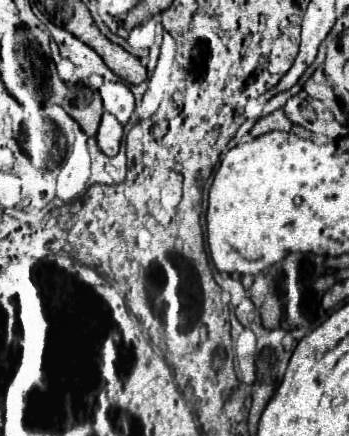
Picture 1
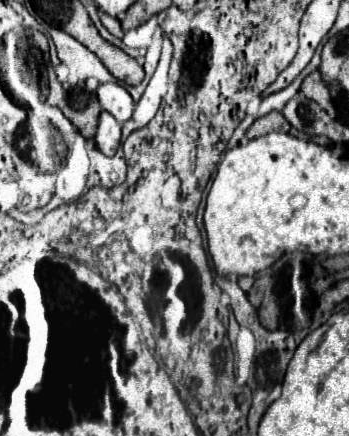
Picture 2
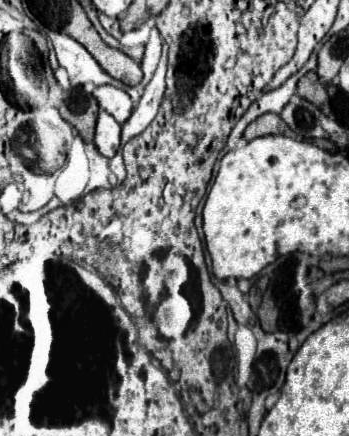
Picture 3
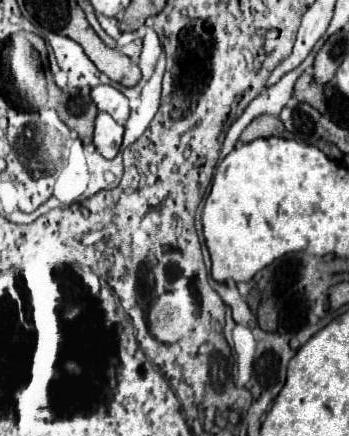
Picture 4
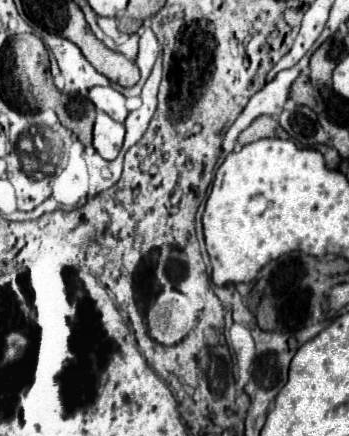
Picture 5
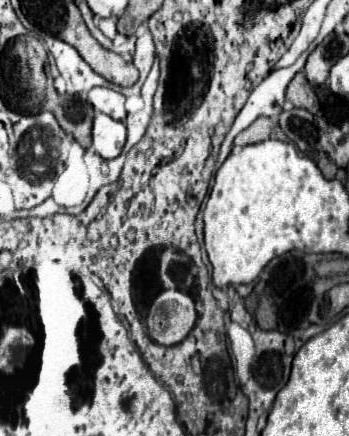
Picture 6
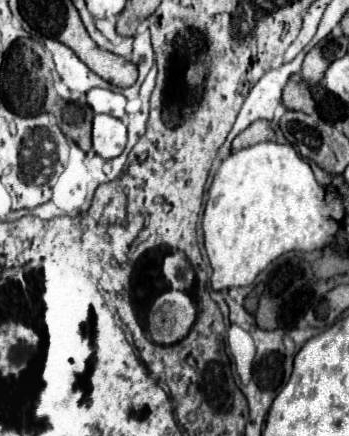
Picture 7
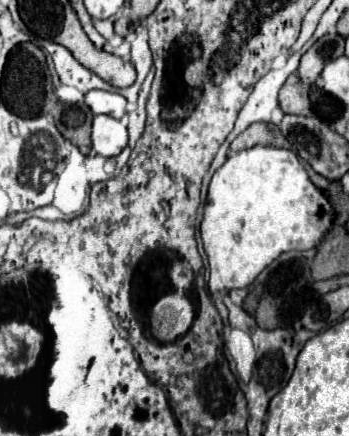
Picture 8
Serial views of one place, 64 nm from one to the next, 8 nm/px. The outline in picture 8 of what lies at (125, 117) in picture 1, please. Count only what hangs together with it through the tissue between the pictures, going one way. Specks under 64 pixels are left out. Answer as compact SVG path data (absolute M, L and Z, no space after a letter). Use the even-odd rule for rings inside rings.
M92 90L86 94L86 104L94 114L108 114L112 118L122 118L126 112L126 98L118 92Z

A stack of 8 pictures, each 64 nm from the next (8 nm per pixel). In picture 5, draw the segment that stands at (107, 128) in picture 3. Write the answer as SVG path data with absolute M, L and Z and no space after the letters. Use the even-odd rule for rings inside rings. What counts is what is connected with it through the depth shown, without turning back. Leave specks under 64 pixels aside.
M100 112L94 124L94 148L104 160L114 160L124 142L124 124Z

